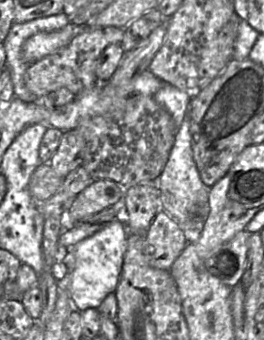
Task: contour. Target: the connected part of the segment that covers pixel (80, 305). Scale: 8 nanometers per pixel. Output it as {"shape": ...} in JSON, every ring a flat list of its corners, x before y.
{"shape":[[115,219,69,250,75,257,74,268,68,274,68,291,75,310,82,312,89,308,98,309,105,297,115,292,122,270,128,235,126,225]]}

